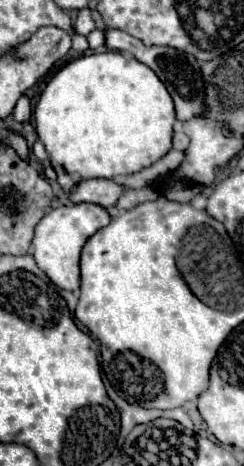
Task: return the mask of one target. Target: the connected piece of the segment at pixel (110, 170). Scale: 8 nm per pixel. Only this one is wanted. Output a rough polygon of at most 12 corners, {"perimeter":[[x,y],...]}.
{"perimeter":[[122,52],[58,70],[34,110],[50,160],[134,174],[172,148],[174,102]]}

